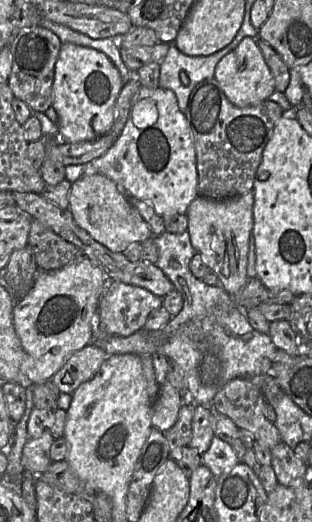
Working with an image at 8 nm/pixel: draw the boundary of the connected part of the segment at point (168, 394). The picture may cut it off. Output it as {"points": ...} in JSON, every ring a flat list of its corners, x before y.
{"points":[[168,381,162,383,152,404,152,427,163,433,170,429,178,418,181,406,180,393]]}

